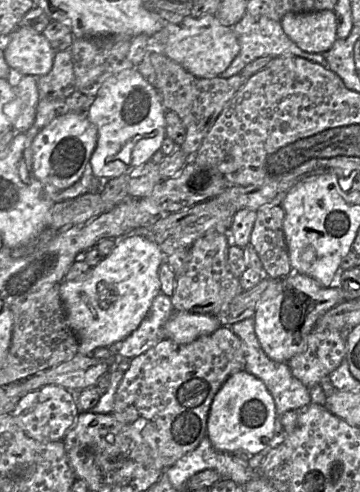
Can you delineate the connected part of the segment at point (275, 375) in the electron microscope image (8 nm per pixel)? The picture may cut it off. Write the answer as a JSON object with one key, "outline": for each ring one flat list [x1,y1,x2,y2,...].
{"outline":[[253,317,246,318,230,327,242,342,245,370,265,384,274,399,278,416,290,410,299,410,311,403,309,389,292,375,287,363,276,362,263,351,255,333]]}

